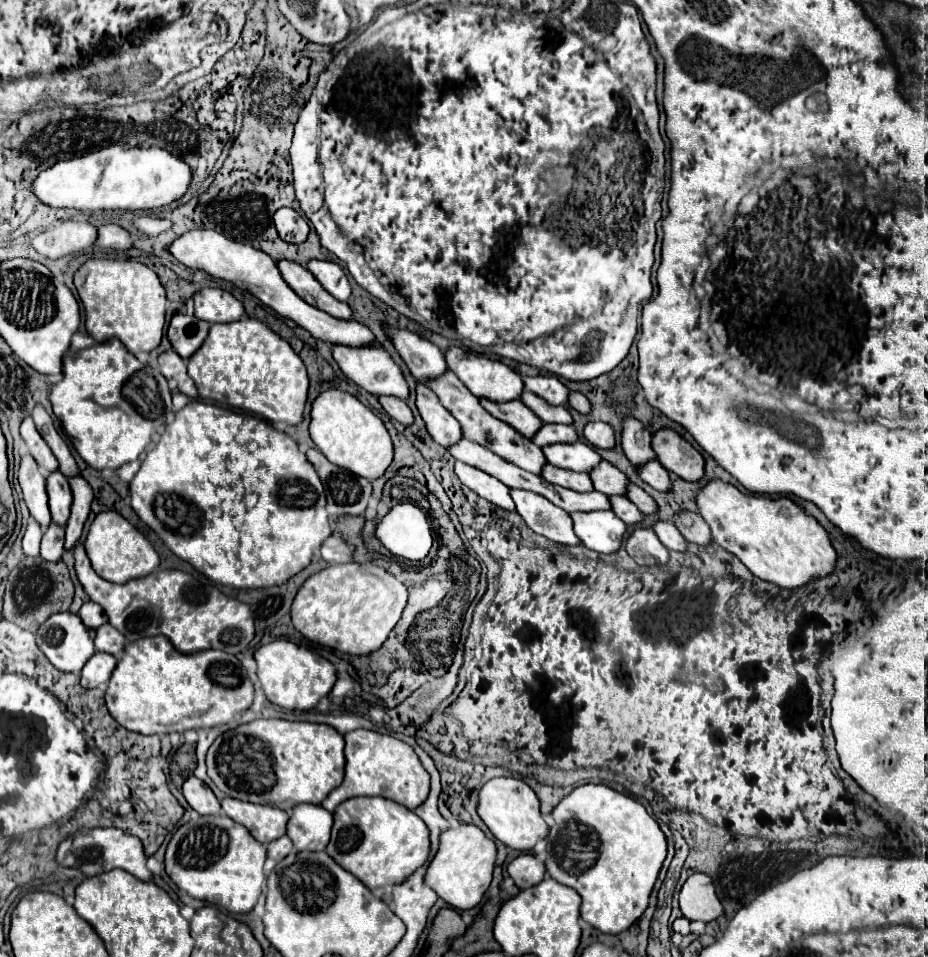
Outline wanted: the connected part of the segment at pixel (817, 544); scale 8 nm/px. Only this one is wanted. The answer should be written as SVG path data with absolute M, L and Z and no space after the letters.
M710 480L696 494L698 514L712 530L712 540L740 558L758 578L780 588L798 588L810 578L832 572L836 552L826 530L788 496L752 496L722 480Z

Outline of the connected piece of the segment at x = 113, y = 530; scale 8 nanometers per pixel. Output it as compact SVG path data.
M100 512L90 524L84 548L92 562L92 568L98 576L108 582L128 582L132 578L142 578L150 574L158 566L158 554L152 544L118 512Z

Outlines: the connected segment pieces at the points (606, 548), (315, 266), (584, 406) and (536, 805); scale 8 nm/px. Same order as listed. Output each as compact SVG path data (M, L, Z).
M572 512L570 518L574 520L574 532L580 542L596 550L600 554L616 552L622 544L622 536L626 532L626 524L608 512Z
M310 260L306 268L314 274L314 278L328 290L336 300L346 302L350 296L350 284L346 280L346 274L342 266L328 262L328 260Z
M570 392L570 394L568 394L568 404L570 404L574 410L582 412L582 414L588 414L588 412L590 412L590 402L588 402L586 396L580 394L580 392Z
M492 778L480 788L478 796L478 816L484 820L488 830L498 838L504 846L520 852L528 852L534 844L548 836L548 826L540 816L540 802L534 790L520 778Z

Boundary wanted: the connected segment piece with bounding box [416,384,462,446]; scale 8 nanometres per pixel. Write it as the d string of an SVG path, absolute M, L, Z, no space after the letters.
M418 384L416 386L416 406L418 406L418 412L422 416L422 420L426 422L426 430L428 434L442 446L448 446L448 444L454 444L462 438L462 428L460 424L454 420L454 416L440 404L438 396Z

